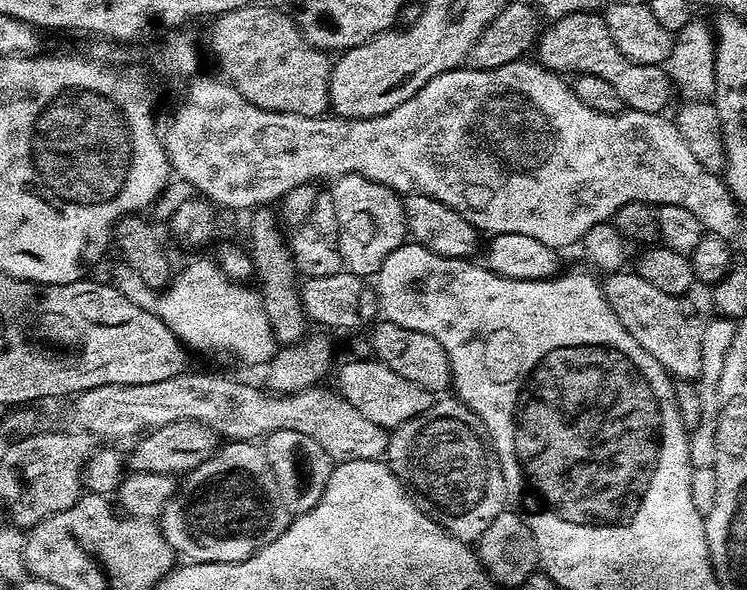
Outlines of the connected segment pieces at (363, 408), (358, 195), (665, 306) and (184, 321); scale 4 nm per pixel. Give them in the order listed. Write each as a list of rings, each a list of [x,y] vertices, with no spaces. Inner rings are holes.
[[[375,358],[368,360],[348,360],[337,367],[334,377],[340,383],[339,395],[344,397],[354,410],[360,411],[370,422],[378,422],[378,426],[395,430],[400,424],[426,411],[434,403],[433,393],[422,390],[422,386],[410,382],[410,378],[402,378],[402,374],[394,374],[390,366],[380,363]]]
[[[362,174],[336,177],[331,181],[330,191],[338,213],[338,238],[334,243],[343,267],[355,276],[375,277],[383,269],[384,259],[402,247],[406,240],[408,224],[404,221],[401,193]]]
[[[616,270],[609,273],[605,280],[602,280],[601,288],[610,308],[617,315],[622,326],[626,327],[638,344],[646,350],[648,356],[660,364],[669,372],[669,375],[677,379],[697,379],[701,372],[701,338],[698,328],[694,328],[693,319],[680,308],[680,301],[677,297],[665,294],[662,290],[655,288],[646,279],[638,275],[634,270]]]
[[[215,263],[186,265],[181,272],[179,269],[175,273],[168,287],[160,291],[146,286],[142,278],[128,265],[118,266],[112,278],[120,293],[136,306],[142,307],[142,310],[150,310],[155,316],[162,318],[162,322],[170,326],[170,330],[179,338],[181,344],[189,349],[197,348],[200,352],[221,352],[222,355],[233,356],[244,364],[260,364],[260,366],[267,365],[268,360],[274,358],[278,345],[270,330],[270,318],[266,318],[264,301],[260,299],[259,291],[255,287],[247,288],[249,286],[247,283],[229,280],[227,274]]]

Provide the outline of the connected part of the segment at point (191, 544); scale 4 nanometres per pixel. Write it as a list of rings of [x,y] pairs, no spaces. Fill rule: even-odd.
[[[233,440],[217,447],[206,462],[192,469],[179,481],[177,490],[168,499],[158,518],[160,532],[170,542],[177,557],[193,564],[217,564],[218,562],[242,562],[259,548],[274,542],[290,523],[290,513],[276,495],[274,470],[266,462],[266,454],[259,443],[251,440]]]

